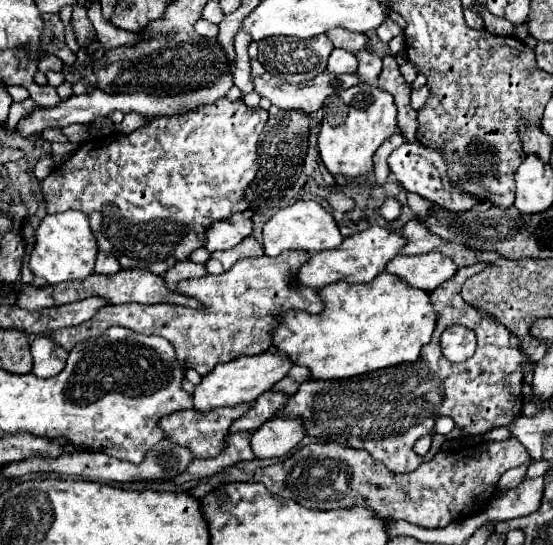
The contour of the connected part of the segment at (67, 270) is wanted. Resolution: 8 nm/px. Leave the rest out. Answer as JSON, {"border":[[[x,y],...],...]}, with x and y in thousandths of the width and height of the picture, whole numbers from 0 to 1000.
{"border":[[[119,387],[101,394],[83,394],[65,420],[65,453],[54,468],[54,494],[65,508],[90,523],[116,516],[145,516],[170,501],[170,479],[177,468],[174,435],[166,431],[159,394],[148,387]]]}

